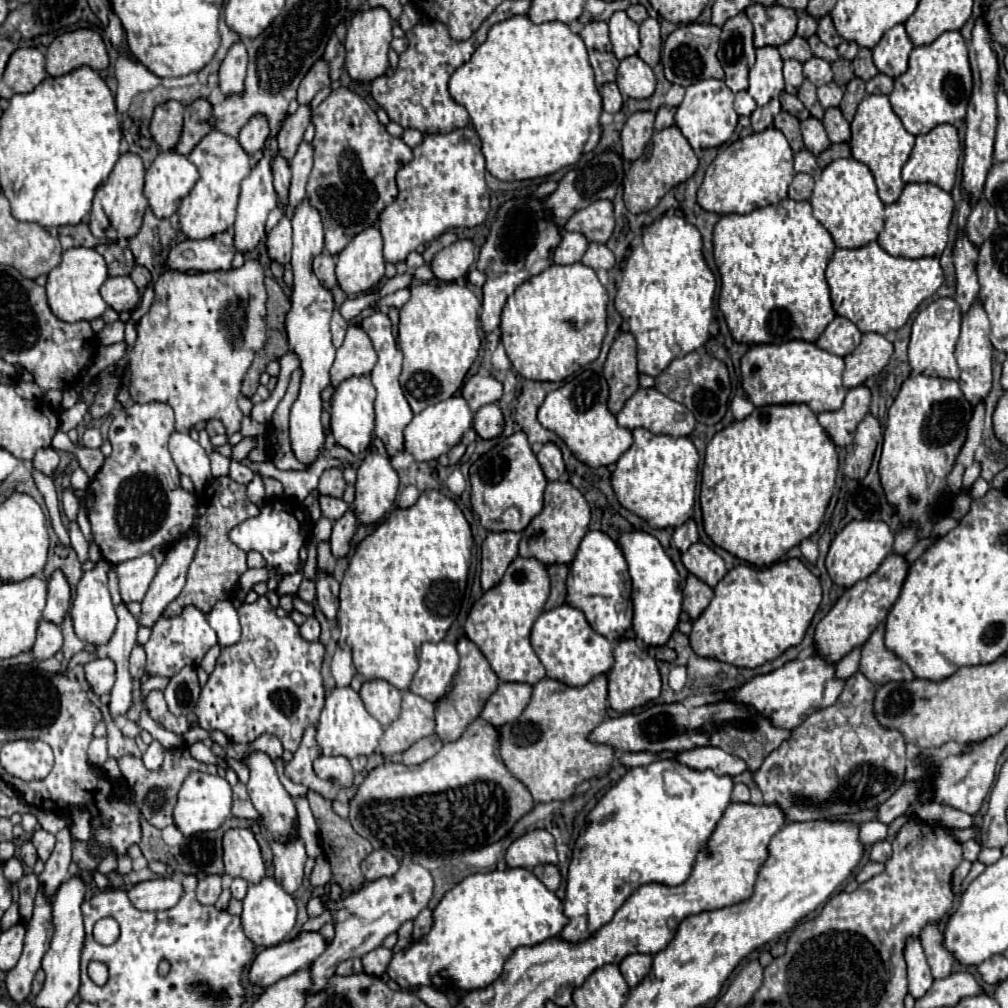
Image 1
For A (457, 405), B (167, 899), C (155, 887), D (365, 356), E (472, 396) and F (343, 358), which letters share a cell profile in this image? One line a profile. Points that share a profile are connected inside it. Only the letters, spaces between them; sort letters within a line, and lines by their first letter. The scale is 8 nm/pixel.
A
B C
D F
E

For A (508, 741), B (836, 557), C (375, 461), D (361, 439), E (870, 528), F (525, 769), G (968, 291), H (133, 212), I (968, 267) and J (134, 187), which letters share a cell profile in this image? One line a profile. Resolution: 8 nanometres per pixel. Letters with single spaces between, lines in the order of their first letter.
A F
B E
C
D
G I
H J

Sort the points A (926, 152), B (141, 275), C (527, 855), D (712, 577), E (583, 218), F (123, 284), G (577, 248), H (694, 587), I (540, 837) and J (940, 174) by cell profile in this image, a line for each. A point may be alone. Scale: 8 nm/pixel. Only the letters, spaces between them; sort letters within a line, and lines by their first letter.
A J
B
C I
D
E
F
G
H

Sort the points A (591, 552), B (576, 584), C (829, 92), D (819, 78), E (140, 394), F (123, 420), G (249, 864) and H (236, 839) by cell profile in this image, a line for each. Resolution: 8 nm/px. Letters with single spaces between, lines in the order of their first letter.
A B
C
D
E
F
G H

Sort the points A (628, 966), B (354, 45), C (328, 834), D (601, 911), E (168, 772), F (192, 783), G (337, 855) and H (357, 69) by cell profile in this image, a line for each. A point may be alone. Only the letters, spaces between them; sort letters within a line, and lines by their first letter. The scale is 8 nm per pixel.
A
B H
C G
D
E
F

